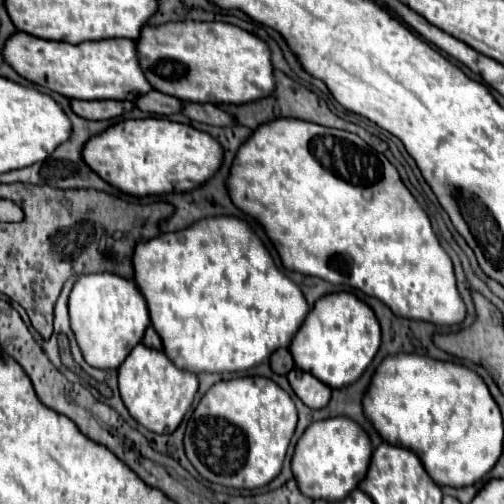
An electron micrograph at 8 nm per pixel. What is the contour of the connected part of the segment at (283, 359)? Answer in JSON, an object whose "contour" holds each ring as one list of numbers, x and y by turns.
{"contour":[[283,348,283,350,279,350,279,352,273,352,273,356,271,356,271,370,273,370,275,374,283,374,283,376,285,376,293,366,295,366,295,364,293,364,291,352,289,352,287,348]]}

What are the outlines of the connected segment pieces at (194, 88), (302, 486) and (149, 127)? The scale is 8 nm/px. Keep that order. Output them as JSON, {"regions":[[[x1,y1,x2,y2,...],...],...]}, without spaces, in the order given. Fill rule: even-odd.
{"regions":[[[185,20,145,26,137,40,137,52,153,88,187,102,247,104,273,92,275,76,269,44,233,24]],[[337,416,313,422,295,446,295,454,291,460,293,476,299,484,299,490,313,500,343,500,359,482,365,478,369,468,373,448,369,434,351,418]],[[165,118,123,120,99,136,93,136,83,148,85,162,111,186,133,194,169,194,189,192,203,186,223,164,223,146,207,132]]]}

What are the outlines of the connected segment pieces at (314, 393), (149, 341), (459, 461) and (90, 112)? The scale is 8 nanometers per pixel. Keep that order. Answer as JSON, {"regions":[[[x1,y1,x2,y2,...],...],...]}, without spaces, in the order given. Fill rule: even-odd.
{"regions":[[[293,368,287,374,287,378,289,378,289,384,291,384,293,392,309,408,319,410,319,408,325,408,329,404,329,400,331,400,331,388,327,384,321,384,321,380,317,380,309,372,301,372,299,368]],[[149,326,149,328,147,328,147,332,145,332,145,336,143,336,143,344,147,344,149,348,155,348,155,350,163,350,161,338,159,338,159,334,155,332,155,328,153,328,153,326]],[[417,354,387,356,371,380,363,398,363,410,381,438,393,446,413,450,423,462,427,474,437,480,439,486,463,488,479,482,491,472,503,452,503,418,497,402,477,372,453,362,441,362]],[[71,100,71,108,87,120,111,120,123,116,123,106,115,100]]]}

